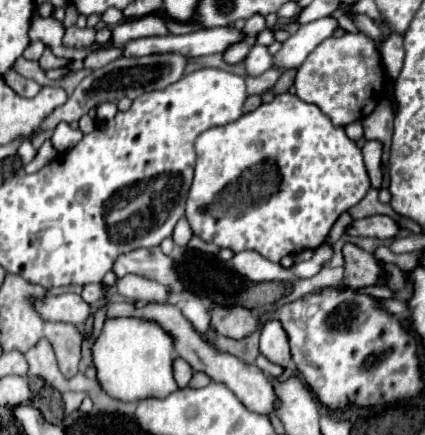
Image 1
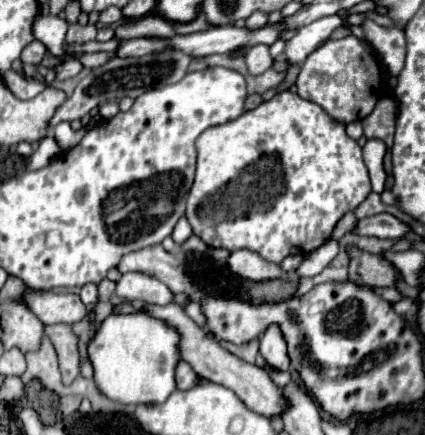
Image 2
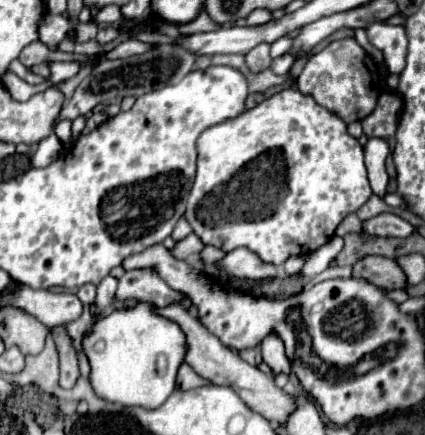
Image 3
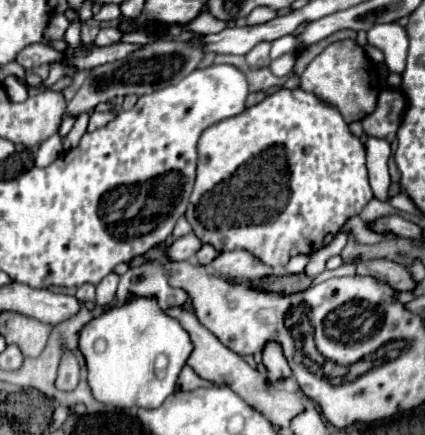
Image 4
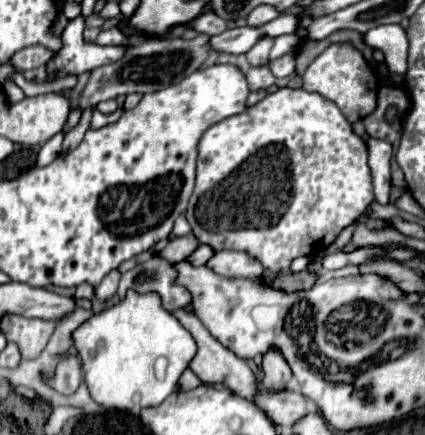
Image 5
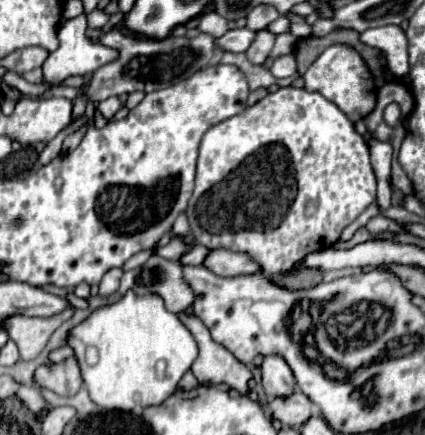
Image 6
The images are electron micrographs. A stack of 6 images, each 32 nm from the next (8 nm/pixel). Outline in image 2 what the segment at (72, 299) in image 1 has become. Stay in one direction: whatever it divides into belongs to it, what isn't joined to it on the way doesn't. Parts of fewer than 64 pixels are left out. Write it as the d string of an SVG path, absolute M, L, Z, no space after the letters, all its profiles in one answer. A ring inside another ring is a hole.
M26 292L24 302L44 324L76 324L86 316L86 306L78 294Z

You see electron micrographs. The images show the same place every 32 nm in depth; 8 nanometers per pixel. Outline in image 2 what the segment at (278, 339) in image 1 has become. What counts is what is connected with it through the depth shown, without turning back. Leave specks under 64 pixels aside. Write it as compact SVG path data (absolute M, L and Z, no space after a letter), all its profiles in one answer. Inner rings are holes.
M270 324L264 334L260 336L260 354L266 358L266 362L278 370L288 370L290 358L284 334L280 332L278 324Z

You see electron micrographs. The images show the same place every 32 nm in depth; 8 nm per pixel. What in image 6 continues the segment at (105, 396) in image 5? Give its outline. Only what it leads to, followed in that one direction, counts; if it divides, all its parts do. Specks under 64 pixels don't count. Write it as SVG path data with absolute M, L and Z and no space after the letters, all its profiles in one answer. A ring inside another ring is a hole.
M126 292L118 302L94 310L82 324L70 330L68 344L76 352L90 398L106 410L124 412L136 406L162 404L198 356L198 346L190 330L176 314L164 308L160 296L136 296L134 292ZM88 348L98 350L98 360L92 366L86 358ZM158 360L166 362L162 374L156 372Z

